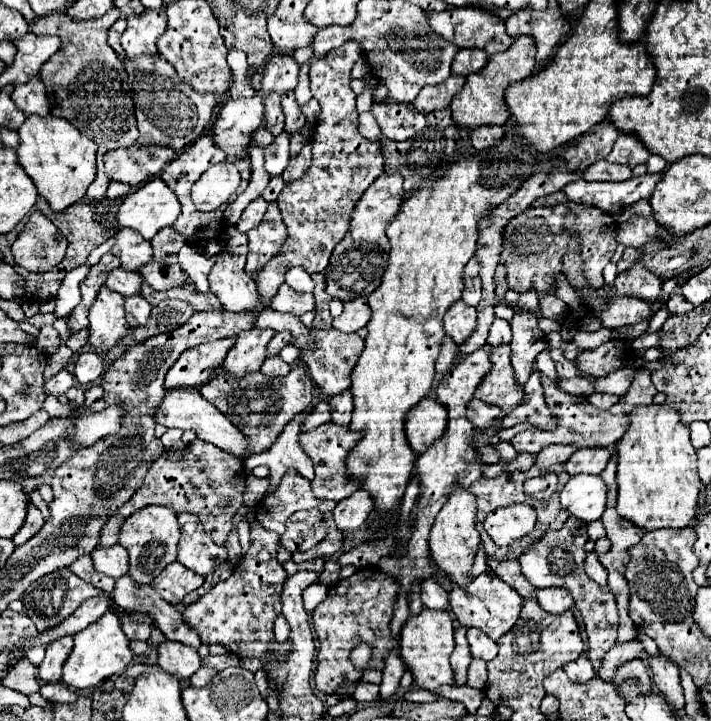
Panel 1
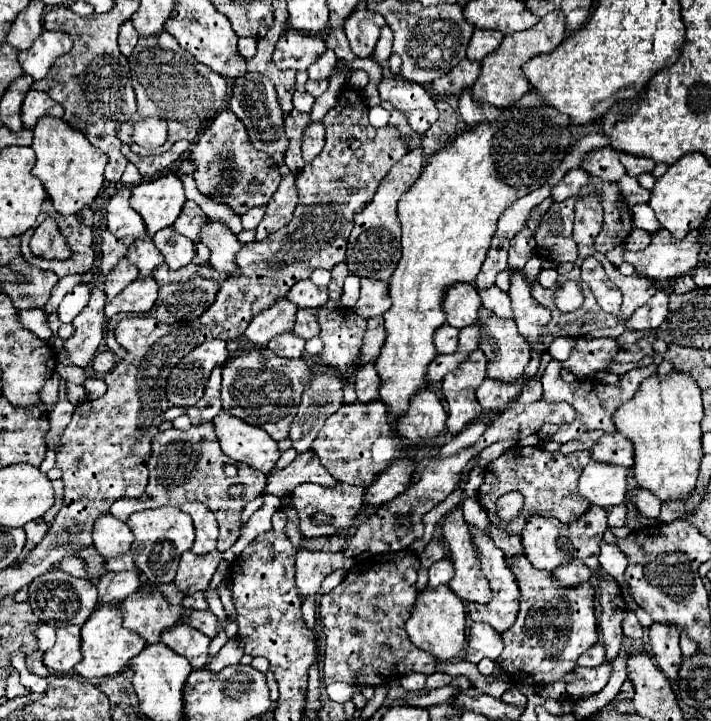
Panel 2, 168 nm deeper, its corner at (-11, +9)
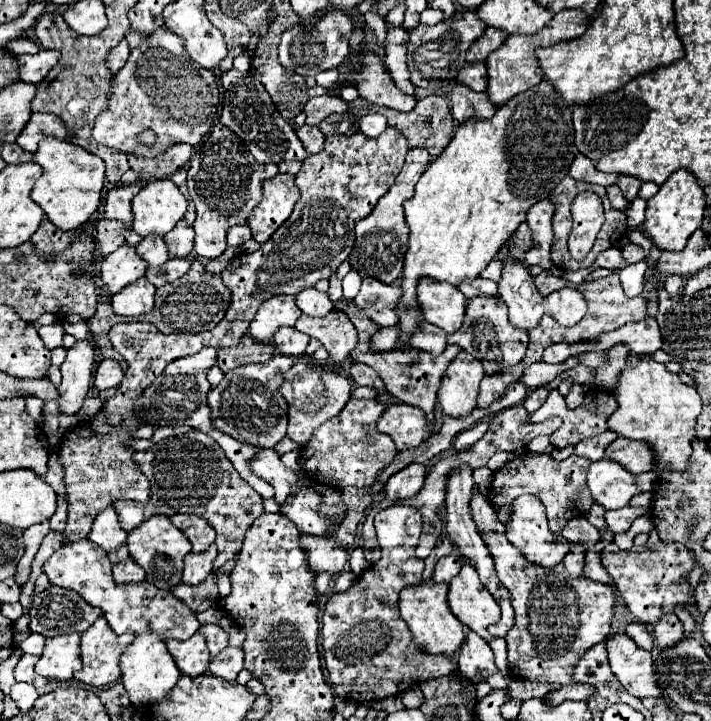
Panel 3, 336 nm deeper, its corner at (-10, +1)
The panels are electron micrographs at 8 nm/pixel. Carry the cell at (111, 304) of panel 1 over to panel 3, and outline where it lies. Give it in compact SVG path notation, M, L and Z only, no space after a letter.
M123 245L115 253L107 255L101 263L101 279L111 295L119 293L129 283L141 279L147 271L147 263L139 259L135 247Z

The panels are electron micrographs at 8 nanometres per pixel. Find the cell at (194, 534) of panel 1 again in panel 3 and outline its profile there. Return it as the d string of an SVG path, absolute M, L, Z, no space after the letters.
M179 513L179 515L173 515L171 521L177 529L181 529L187 535L187 539L193 543L195 553L203 553L215 543L215 529L203 517Z

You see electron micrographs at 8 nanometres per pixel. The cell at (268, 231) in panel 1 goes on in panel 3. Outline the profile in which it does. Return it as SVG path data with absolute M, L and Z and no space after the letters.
M277 175L265 185L265 195L259 207L253 209L247 225L251 227L253 239L265 243L279 225L287 221L293 205L299 201L299 189L295 187L293 175Z

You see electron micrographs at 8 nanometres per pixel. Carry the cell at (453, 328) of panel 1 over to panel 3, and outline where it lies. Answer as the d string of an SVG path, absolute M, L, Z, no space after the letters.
M421 281L417 285L417 301L423 309L425 321L441 327L447 333L455 333L465 319L467 297L453 285Z

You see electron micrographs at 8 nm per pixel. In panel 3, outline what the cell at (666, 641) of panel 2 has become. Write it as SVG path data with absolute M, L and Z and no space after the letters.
M671 613L671 617L661 617L653 627L653 637L659 651L677 645L683 639L683 625L677 619L677 615Z

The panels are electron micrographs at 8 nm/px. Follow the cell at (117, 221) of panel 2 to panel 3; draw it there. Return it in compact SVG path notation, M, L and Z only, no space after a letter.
M115 185L105 201L105 219L117 219L123 223L125 229L131 229L133 225L133 209L131 201L139 193L139 185Z

